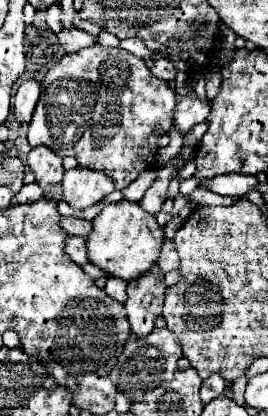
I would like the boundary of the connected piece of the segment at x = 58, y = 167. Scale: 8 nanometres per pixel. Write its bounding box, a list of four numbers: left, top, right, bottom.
[26,145,64,199]

